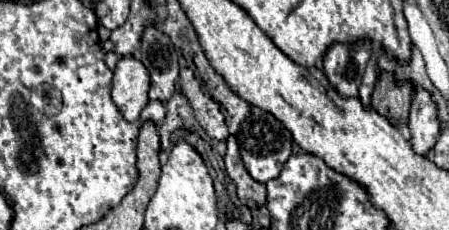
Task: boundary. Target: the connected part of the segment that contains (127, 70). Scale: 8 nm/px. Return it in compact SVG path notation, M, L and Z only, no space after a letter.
M131 55L121 57L113 71L111 95L117 109L127 121L139 119L143 107L149 103L147 89L149 89L149 81L147 81L147 69L143 69L143 63Z

